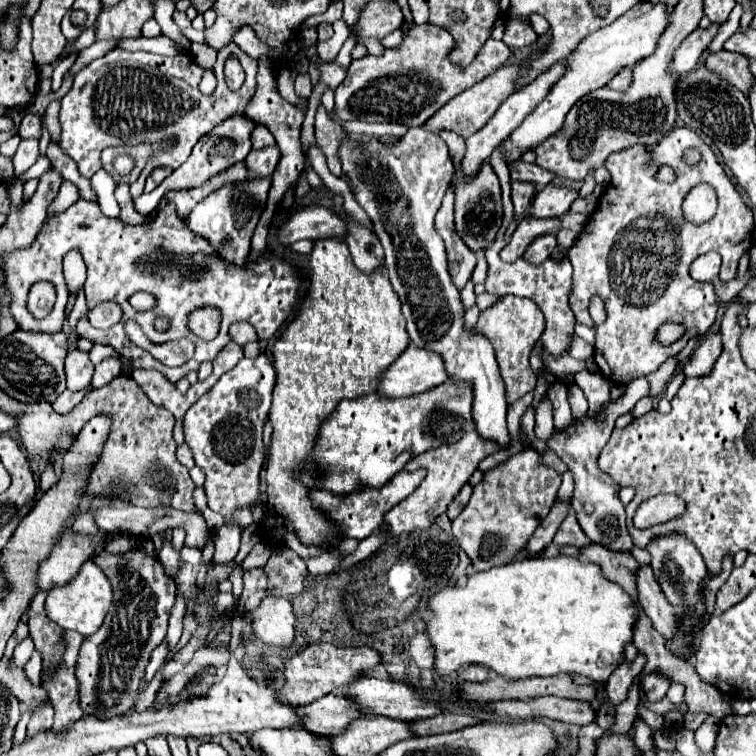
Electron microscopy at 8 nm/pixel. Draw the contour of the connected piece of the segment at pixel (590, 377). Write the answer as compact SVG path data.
M584 370L584 372L574 374L574 382L588 396L588 402L590 402L588 416L596 418L596 414L600 414L600 406L606 406L606 402L610 402L610 384L608 384L608 380L606 378L596 378L592 372Z

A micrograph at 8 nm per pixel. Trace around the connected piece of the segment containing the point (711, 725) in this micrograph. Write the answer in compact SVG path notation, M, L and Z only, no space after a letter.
M708 716L702 726L694 732L694 740L698 750L702 752L712 752L714 750L714 742L716 742L716 732L718 732L718 718L716 716Z

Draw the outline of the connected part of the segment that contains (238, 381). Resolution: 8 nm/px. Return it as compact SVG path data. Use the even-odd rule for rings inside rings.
M258 354L256 358L242 358L232 370L228 370L210 392L206 392L196 404L190 406L184 418L186 444L192 448L194 462L204 470L204 490L208 506L214 512L230 518L236 508L250 506L256 522L266 514L266 506L256 506L260 498L260 470L264 464L262 426L268 418L272 388L272 362Z

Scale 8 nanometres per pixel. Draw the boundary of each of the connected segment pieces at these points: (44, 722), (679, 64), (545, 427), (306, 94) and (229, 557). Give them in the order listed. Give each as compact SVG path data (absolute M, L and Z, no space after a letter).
M38 706L32 710L32 718L28 724L28 736L32 736L38 730L44 728L52 728L52 720L54 720L54 710L52 708L42 708L38 714Z
M712 24L710 30L694 30L676 50L672 62L668 64L668 70L676 72L676 74L686 74L688 70L692 70L702 54L702 50L712 42L714 34L718 32L718 26Z
M542 398L540 406L536 408L536 428L534 434L538 440L548 440L548 434L552 434L554 422L552 422L552 404L548 398Z
M298 74L296 76L295 92L302 98L309 98L312 93L312 82L310 82L310 74Z
M234 524L222 526L214 534L214 546L216 546L216 552L214 552L216 564L232 562L234 556L238 554L238 546L240 546L240 528Z

